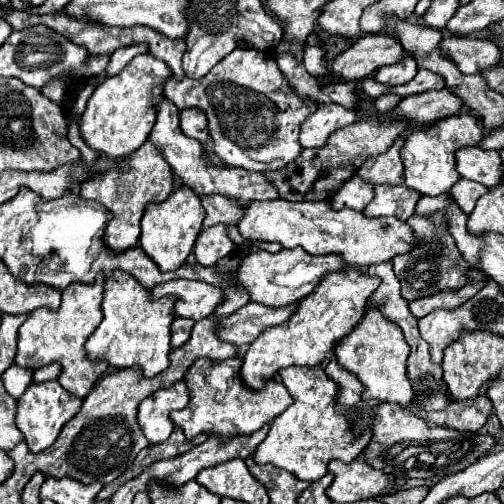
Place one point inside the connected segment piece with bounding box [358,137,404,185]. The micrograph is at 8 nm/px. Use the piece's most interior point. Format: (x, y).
(386, 169)

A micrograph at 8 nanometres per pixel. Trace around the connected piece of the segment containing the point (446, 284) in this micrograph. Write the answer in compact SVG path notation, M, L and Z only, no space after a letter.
M412 215L408 219L408 225L416 231L418 245L406 253L406 255L396 255L394 259L394 273L402 285L402 297L406 301L416 301L428 295L436 295L440 291L458 291L464 287L466 281L466 271L468 263L464 263L460 251L456 251L456 243L446 231L444 217L434 215L434 217L418 217Z

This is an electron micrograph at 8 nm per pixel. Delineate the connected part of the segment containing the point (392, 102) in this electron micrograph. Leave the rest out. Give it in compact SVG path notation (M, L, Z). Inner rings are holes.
M386 93L386 95L382 95L382 97L378 97L378 99L374 101L374 107L376 107L380 113L386 113L386 111L392 111L398 101L400 101L400 95L396 95L396 93Z

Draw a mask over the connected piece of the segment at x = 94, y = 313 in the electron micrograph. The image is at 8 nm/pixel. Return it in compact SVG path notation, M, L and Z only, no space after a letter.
M100 273L92 285L70 283L62 291L62 303L58 309L42 307L32 311L18 333L16 365L38 369L48 363L60 363L62 365L62 373L58 377L60 385L72 395L84 399L90 393L94 381L108 369L106 361L88 359L88 353L84 349L86 339L102 321L102 293L104 293L104 273Z

